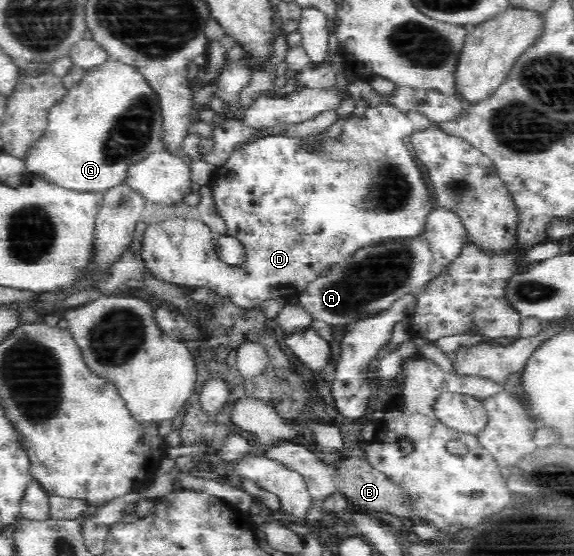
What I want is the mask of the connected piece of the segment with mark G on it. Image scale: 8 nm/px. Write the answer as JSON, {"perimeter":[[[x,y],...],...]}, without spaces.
{"perimeter":[[[109,60],[108,63],[100,65],[94,69],[87,70],[86,75],[82,78],[82,81],[75,85],[72,89],[67,91],[67,95],[60,101],[53,104],[48,109],[47,124],[45,130],[27,147],[25,151],[23,162],[24,169],[28,176],[32,179],[45,181],[50,185],[62,189],[68,189],[77,193],[103,193],[107,189],[121,184],[128,179],[128,173],[131,171],[134,165],[139,164],[140,161],[151,156],[152,153],[158,153],[162,151],[163,147],[160,143],[162,131],[162,116],[160,113],[160,104],[158,104],[158,96],[148,87],[148,84],[144,81],[144,78],[137,72],[136,68],[128,67]]]}

